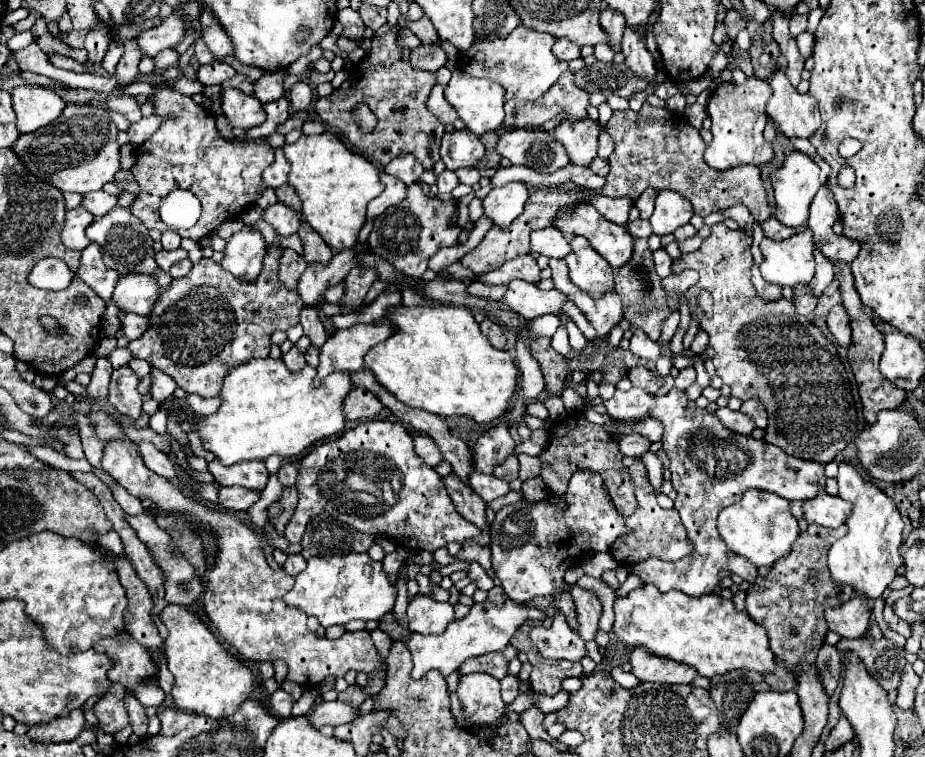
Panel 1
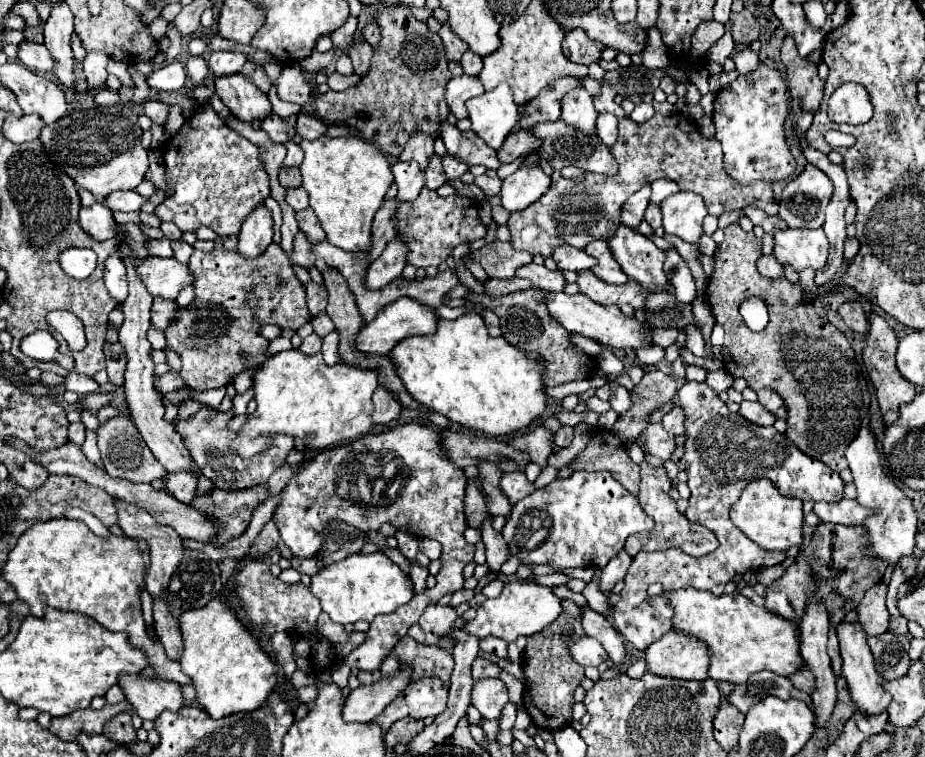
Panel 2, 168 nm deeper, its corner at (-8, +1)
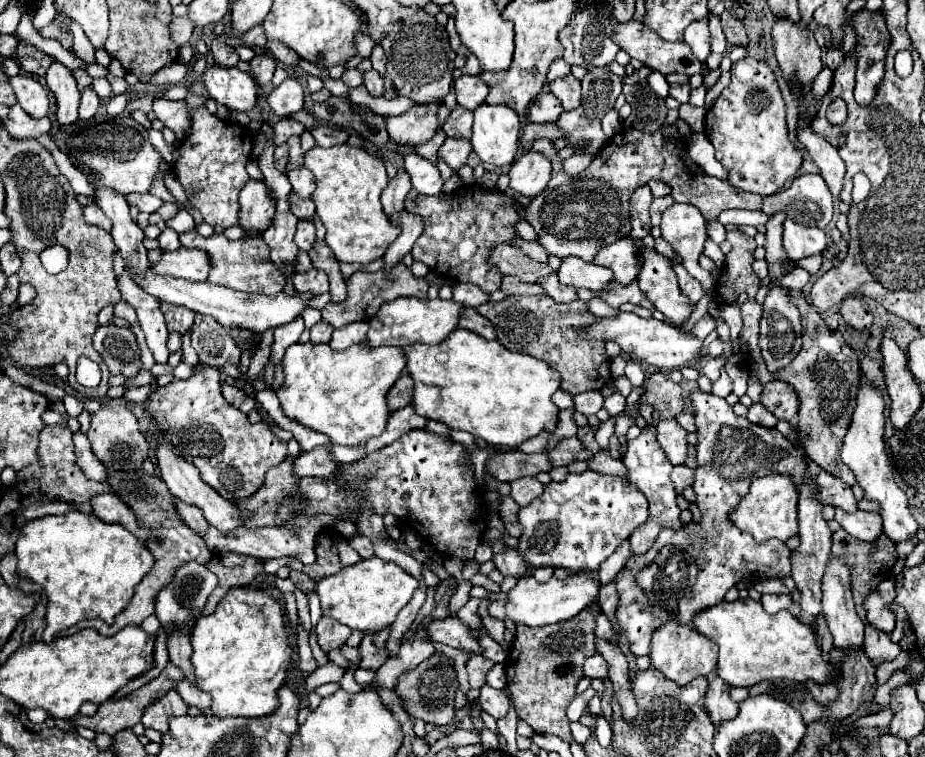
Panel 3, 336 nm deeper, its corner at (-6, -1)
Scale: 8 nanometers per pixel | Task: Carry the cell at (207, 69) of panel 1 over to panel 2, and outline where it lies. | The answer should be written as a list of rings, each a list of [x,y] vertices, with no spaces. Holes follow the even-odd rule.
[[[218,51],[218,53],[210,55],[208,69],[212,71],[214,77],[226,77],[226,75],[240,73],[240,69],[244,67],[244,63],[246,63],[246,57],[242,53]]]

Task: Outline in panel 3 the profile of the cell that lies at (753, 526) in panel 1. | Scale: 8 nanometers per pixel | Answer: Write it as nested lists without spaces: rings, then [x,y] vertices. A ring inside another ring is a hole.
[[[770,473],[766,477],[754,479],[750,485],[748,495],[740,501],[738,509],[730,515],[730,519],[746,533],[750,533],[756,541],[780,539],[786,541],[788,537],[798,533],[798,489],[792,483],[790,475]]]

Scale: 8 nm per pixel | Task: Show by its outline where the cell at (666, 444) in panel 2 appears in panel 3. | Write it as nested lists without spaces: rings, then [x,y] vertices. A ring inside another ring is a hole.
[[[662,419],[658,425],[658,441],[664,447],[672,465],[682,465],[688,455],[688,431],[678,425],[676,419]]]

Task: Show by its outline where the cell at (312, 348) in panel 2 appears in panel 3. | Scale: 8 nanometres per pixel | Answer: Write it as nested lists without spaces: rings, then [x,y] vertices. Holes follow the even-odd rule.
[[[320,321],[320,323],[316,323],[316,325],[310,329],[310,341],[312,341],[312,343],[328,343],[330,337],[332,337],[332,333],[334,333],[334,327],[332,327],[330,323]]]

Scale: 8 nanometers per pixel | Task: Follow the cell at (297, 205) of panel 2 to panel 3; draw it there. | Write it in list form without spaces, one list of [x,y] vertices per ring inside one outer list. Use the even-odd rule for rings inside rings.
[[[298,167],[298,169],[292,169],[286,173],[290,183],[292,183],[292,191],[298,195],[298,197],[310,197],[314,187],[316,187],[316,179],[312,175],[312,171],[308,171],[306,167]]]

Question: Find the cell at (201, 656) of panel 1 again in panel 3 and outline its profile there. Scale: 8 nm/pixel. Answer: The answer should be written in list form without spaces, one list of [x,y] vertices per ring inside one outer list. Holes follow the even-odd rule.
[[[232,587],[214,615],[200,617],[192,629],[192,665],[198,679],[198,687],[212,695],[210,711],[216,717],[266,717],[278,709],[278,689],[284,683],[290,659],[292,643],[286,631],[286,615],[282,605],[268,593],[250,587]]]

